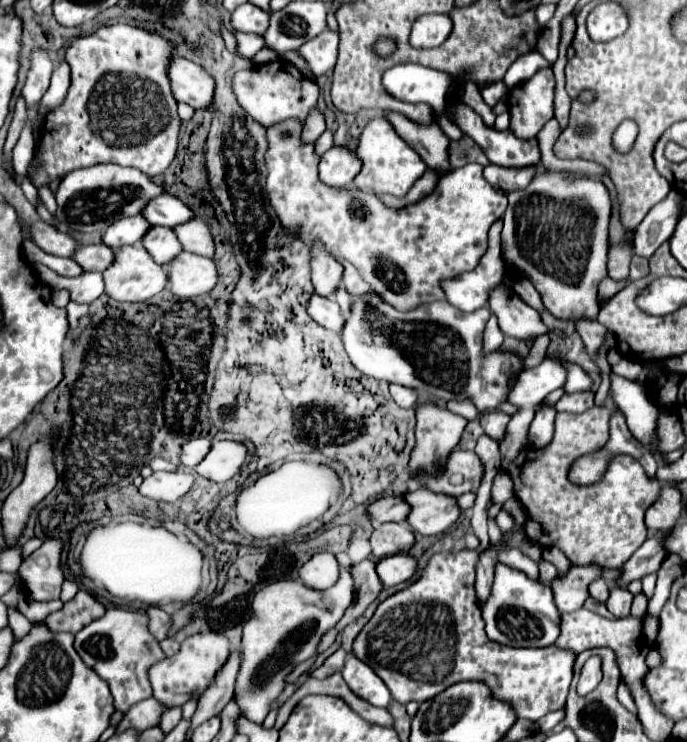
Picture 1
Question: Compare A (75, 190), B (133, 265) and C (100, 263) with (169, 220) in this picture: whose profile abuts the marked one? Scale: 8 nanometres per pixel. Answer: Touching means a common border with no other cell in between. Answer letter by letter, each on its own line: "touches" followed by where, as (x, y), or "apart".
A: touches (150, 200)
B: apart
C: apart

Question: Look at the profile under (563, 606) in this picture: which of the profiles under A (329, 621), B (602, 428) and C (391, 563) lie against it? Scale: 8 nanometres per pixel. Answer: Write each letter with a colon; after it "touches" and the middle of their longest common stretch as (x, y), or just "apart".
A: apart
B: touches (590, 563)
C: apart

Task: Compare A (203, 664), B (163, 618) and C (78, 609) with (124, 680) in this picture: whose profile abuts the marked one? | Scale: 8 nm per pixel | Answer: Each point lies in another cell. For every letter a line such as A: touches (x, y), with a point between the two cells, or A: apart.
A: touches (148, 676)
B: touches (148, 627)
C: touches (90, 622)

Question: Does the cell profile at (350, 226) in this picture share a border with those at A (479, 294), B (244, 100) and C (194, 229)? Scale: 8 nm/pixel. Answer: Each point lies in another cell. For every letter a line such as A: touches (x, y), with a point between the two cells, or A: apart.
A: touches (471, 269)
B: touches (291, 119)
C: apart

